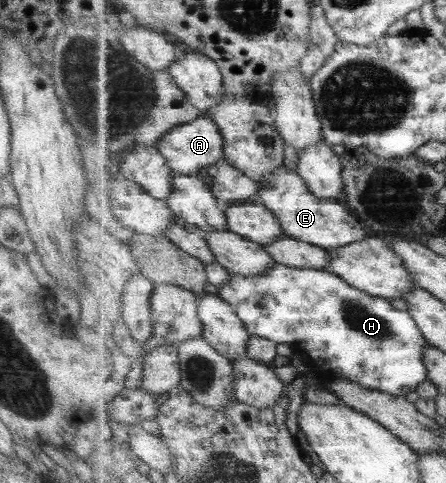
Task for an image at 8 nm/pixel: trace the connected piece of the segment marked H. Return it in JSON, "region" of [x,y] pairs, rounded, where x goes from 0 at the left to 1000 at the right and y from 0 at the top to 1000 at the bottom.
{"region":[[[621,545],[603,561],[585,569],[558,573],[513,563],[513,571],[516,578],[491,596],[491,611],[509,623],[509,627],[520,629],[520,634],[531,640],[534,654],[547,665],[547,673],[556,679],[558,689],[565,694],[583,694],[617,710],[643,710],[657,718],[661,712],[673,710],[673,723],[693,731],[700,743],[697,752],[706,764],[713,766],[715,760],[724,756],[722,774],[715,776],[715,783],[722,787],[738,787],[747,781],[753,781],[753,785],[780,785],[791,793],[807,793],[814,801],[825,801],[827,805],[843,805],[845,810],[861,810],[877,818],[899,820],[908,820],[913,814],[922,814],[922,810],[933,810],[944,793],[953,793],[962,787],[960,760],[951,743],[955,723],[964,710],[953,702],[944,681],[939,681],[935,665],[926,660],[915,646],[904,648],[904,644],[890,644],[890,640],[881,636],[877,621],[827,611],[818,607],[818,602],[809,602],[791,594],[789,588],[778,586],[765,571],[729,557],[648,553],[646,549]]]}

